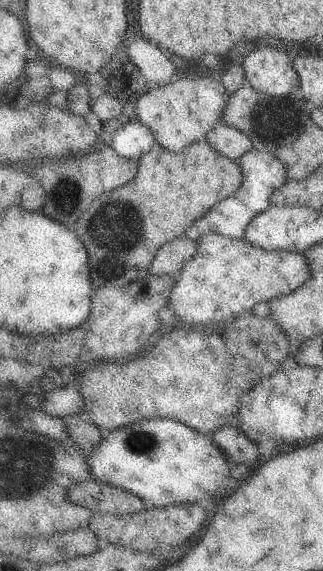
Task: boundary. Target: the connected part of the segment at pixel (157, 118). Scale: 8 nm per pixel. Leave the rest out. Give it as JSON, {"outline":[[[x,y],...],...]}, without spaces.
{"outline":[[[186,72],[168,85],[154,86],[139,96],[137,118],[149,126],[158,143],[173,152],[183,153],[219,127],[232,96],[221,78],[196,77]]]}

